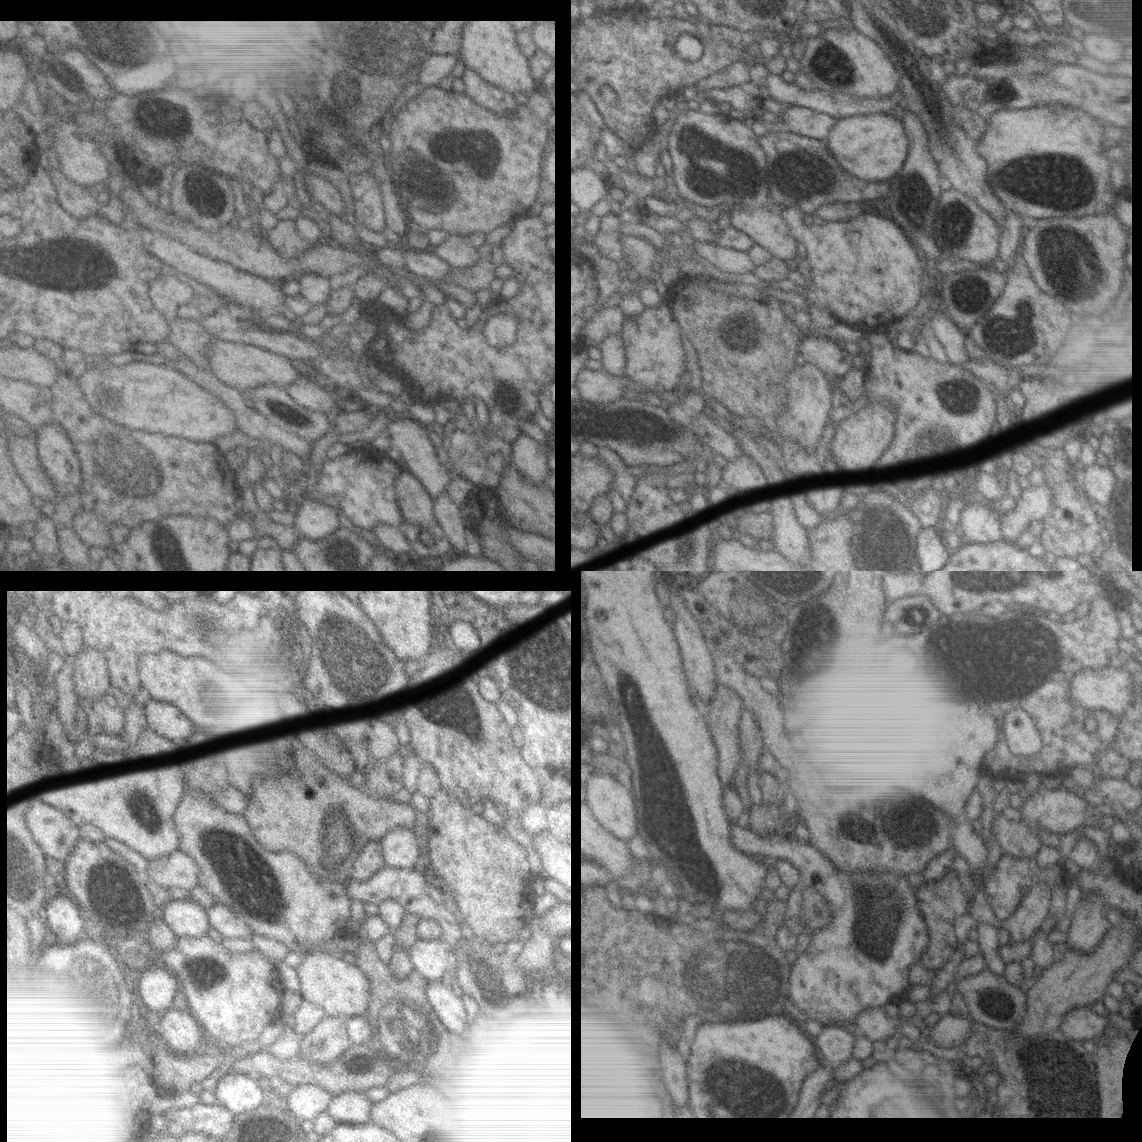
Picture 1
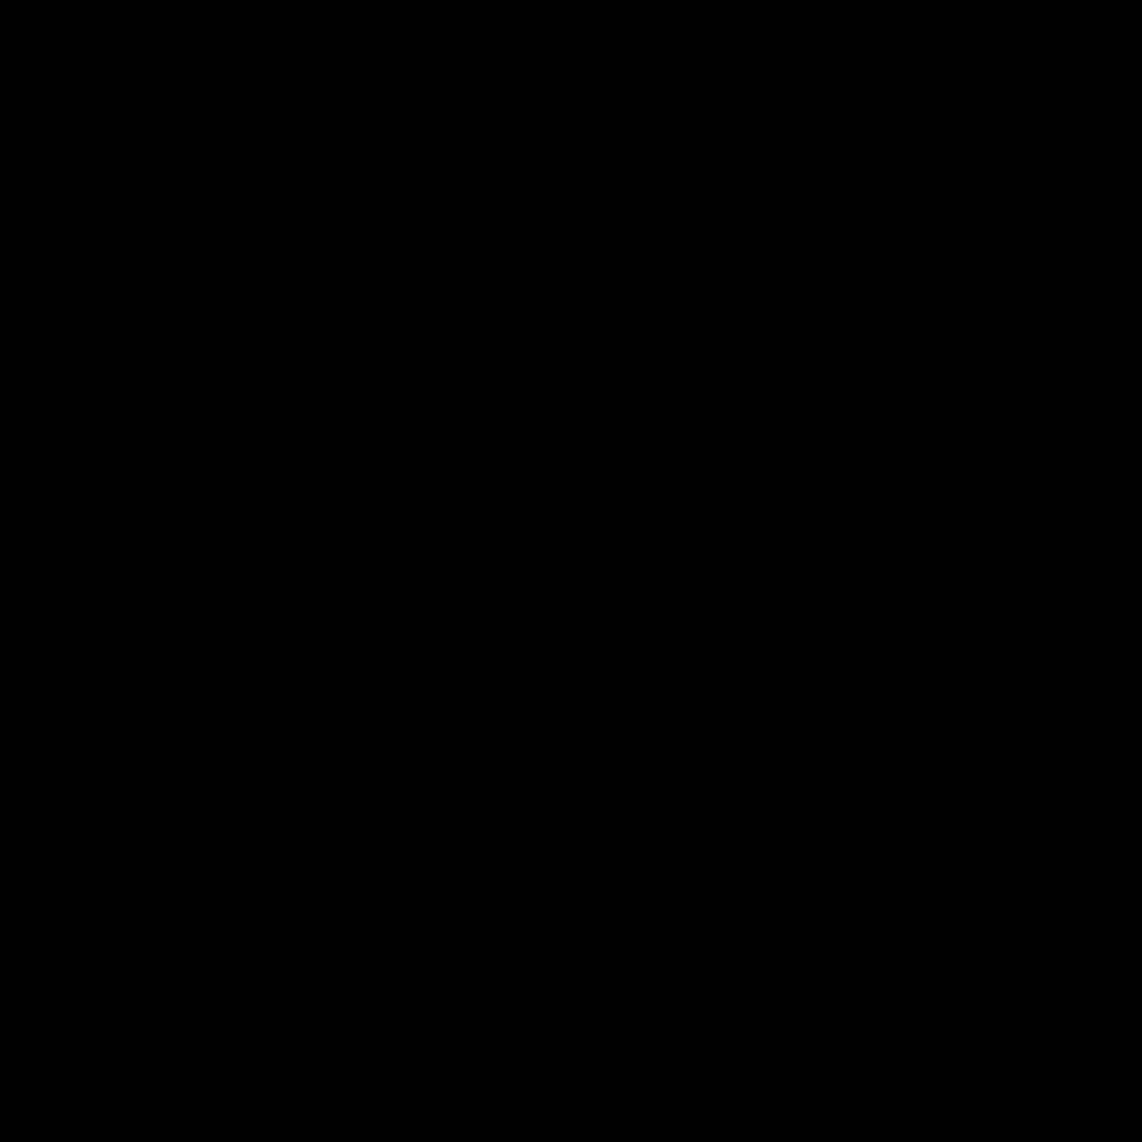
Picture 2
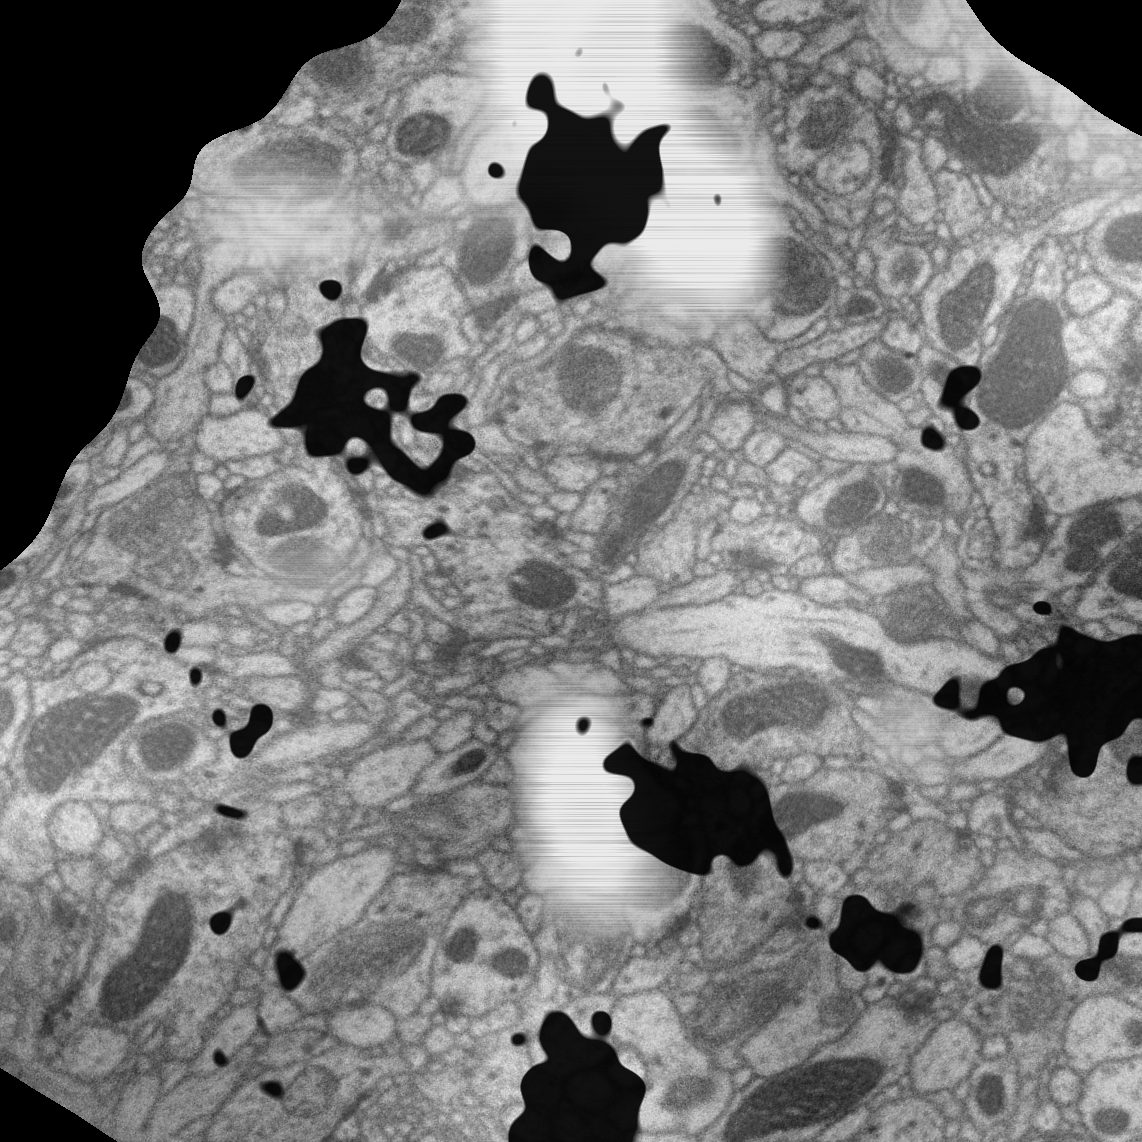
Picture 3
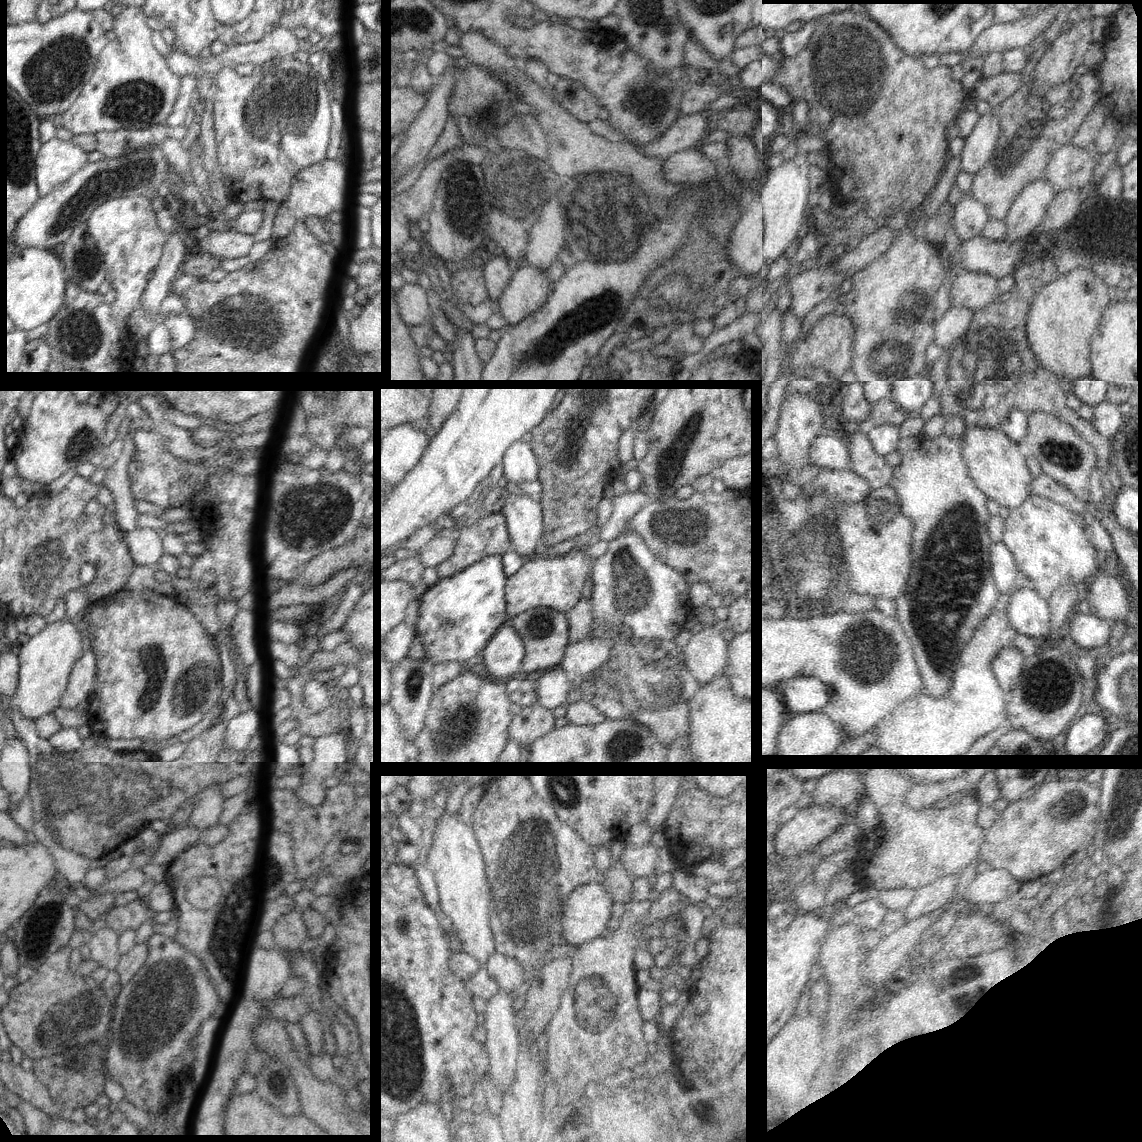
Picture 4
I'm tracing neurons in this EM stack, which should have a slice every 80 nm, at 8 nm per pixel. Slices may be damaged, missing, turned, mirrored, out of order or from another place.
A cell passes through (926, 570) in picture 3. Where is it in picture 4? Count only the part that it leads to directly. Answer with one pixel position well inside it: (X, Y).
(542, 248)

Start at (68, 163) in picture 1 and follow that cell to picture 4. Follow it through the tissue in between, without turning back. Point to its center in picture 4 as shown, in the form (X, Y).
(264, 969)

